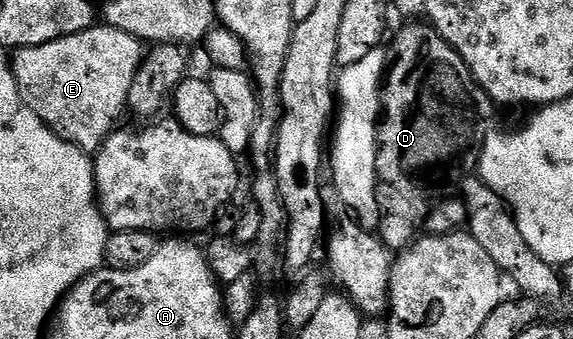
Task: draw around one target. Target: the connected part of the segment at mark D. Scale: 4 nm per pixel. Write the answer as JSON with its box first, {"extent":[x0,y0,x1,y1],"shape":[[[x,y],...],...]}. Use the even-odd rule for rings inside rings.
{"extent":[377,22,495,250],"shape":[[[409,22],[406,24],[409,25],[398,30],[393,45],[388,45],[387,48],[387,75],[384,77],[381,89],[383,119],[380,121],[377,130],[377,205],[381,211],[379,235],[382,242],[390,250],[408,249],[413,241],[418,239],[422,229],[426,227],[429,212],[433,209],[434,202],[452,197],[462,187],[463,181],[480,165],[481,151],[485,145],[485,139],[490,134],[491,125],[489,123],[492,122],[493,111],[495,111],[493,99],[481,89],[479,82],[475,82],[467,62],[463,62],[461,55],[433,29],[432,24],[428,22]]]}

